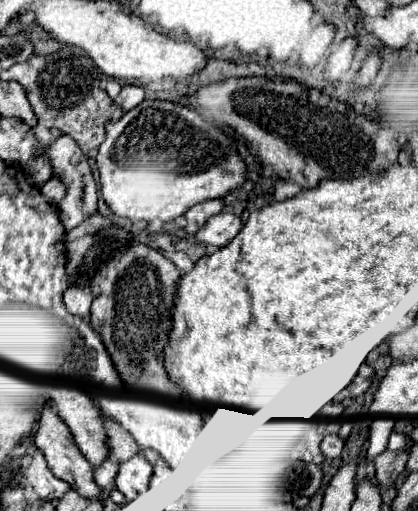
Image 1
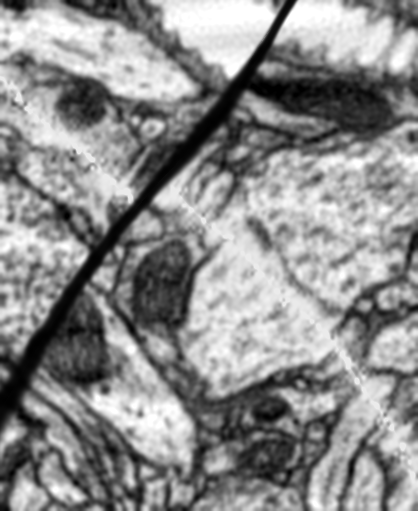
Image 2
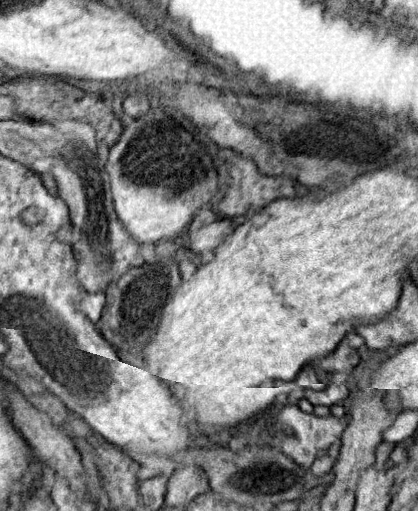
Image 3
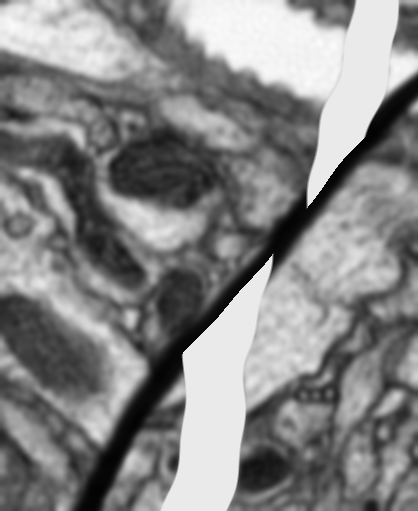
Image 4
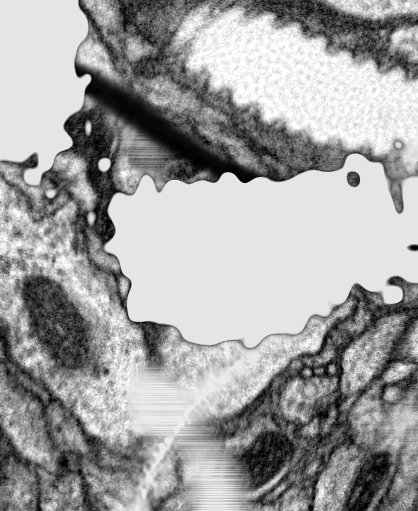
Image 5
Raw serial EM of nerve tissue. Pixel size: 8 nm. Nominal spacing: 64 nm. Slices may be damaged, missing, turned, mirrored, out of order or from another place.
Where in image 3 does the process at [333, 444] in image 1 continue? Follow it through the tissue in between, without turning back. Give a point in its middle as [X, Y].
[322, 465]

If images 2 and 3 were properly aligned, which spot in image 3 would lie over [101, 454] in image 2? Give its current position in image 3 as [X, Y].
[102, 471]

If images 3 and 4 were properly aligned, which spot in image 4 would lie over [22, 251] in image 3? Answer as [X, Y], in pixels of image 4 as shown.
[12, 258]

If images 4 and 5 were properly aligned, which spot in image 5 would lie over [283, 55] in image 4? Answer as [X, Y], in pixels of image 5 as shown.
[292, 87]

